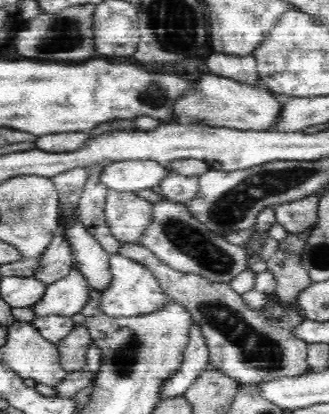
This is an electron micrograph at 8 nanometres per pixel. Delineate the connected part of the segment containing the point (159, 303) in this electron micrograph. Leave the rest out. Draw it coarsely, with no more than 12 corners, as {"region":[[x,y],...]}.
{"region":[[110,255],[110,287],[100,310],[110,317],[154,314],[170,300],[156,277]]}

